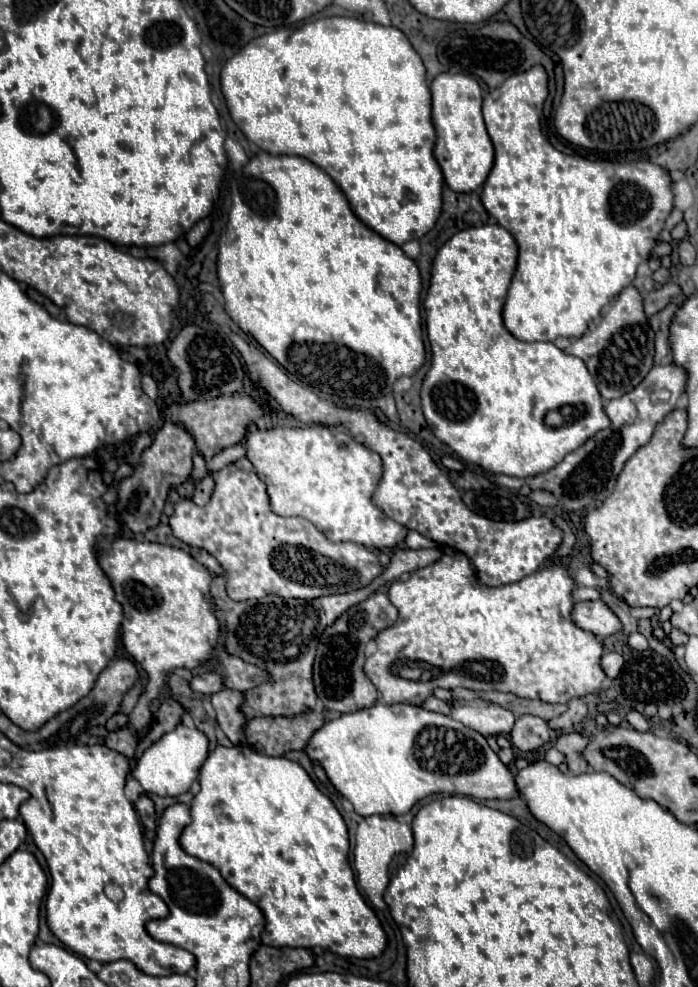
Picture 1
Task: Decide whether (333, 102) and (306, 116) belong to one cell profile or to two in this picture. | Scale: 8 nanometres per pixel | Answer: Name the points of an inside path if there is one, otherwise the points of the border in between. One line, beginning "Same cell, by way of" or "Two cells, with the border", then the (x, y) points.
Same cell, by way of (319, 112)

